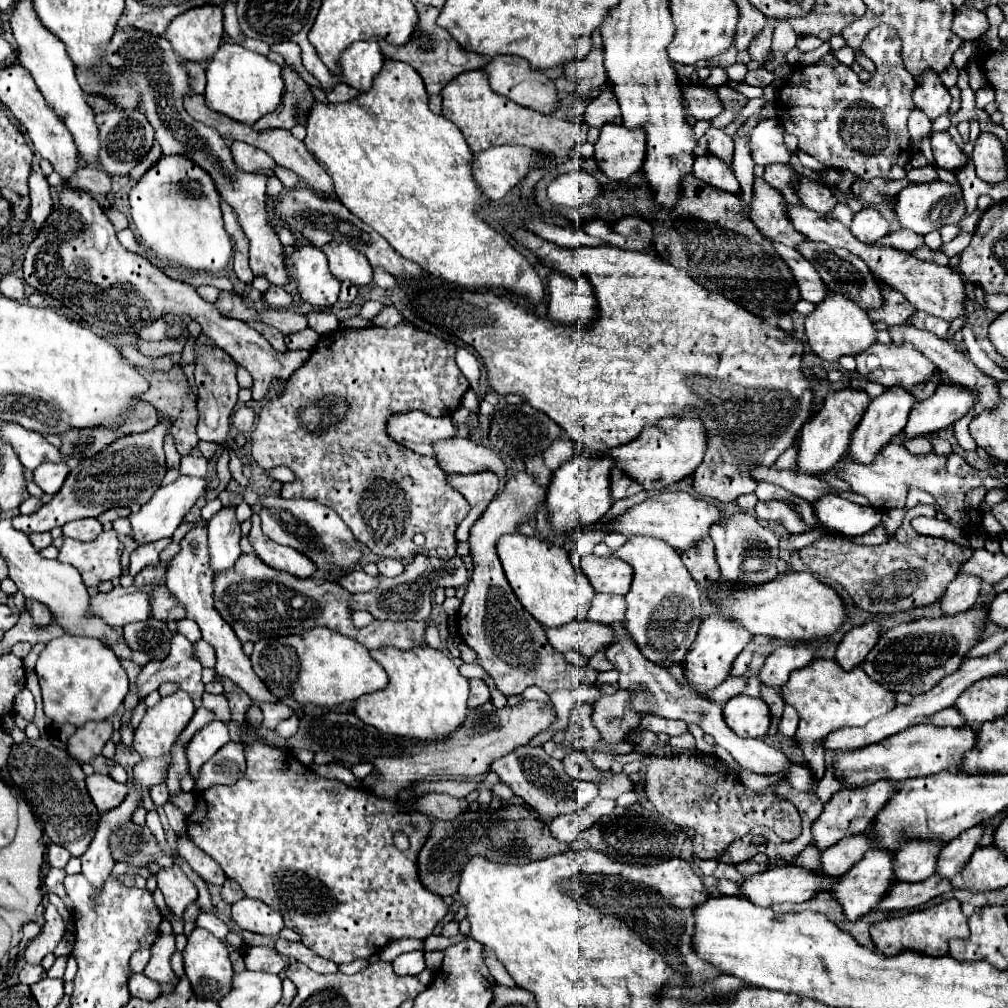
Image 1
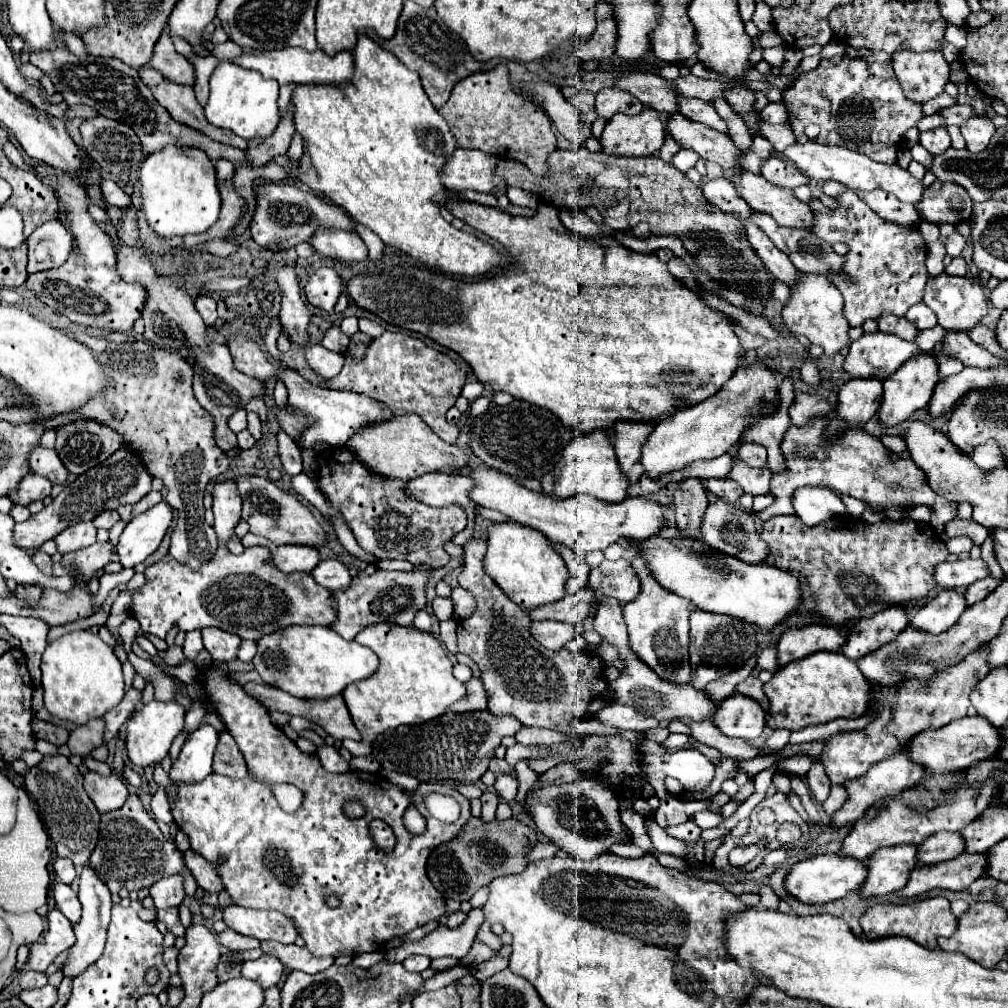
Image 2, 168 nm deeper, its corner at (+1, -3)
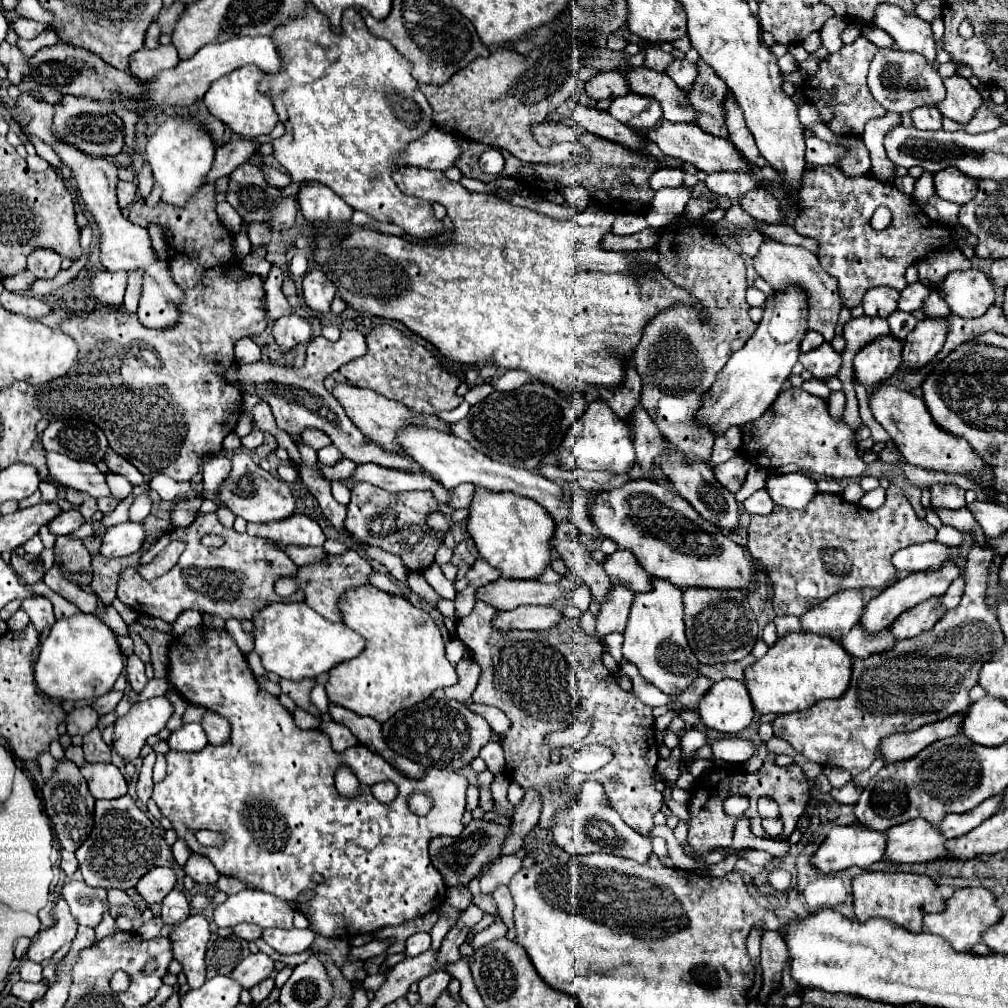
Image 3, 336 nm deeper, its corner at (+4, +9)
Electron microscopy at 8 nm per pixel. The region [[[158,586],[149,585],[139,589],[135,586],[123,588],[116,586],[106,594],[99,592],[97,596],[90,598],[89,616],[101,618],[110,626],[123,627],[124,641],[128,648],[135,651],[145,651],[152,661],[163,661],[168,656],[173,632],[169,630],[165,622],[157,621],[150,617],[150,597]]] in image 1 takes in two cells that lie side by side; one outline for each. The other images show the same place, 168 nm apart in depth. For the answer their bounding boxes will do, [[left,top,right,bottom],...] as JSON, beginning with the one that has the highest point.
[[89,586,158,627],[123,618,173,661]]

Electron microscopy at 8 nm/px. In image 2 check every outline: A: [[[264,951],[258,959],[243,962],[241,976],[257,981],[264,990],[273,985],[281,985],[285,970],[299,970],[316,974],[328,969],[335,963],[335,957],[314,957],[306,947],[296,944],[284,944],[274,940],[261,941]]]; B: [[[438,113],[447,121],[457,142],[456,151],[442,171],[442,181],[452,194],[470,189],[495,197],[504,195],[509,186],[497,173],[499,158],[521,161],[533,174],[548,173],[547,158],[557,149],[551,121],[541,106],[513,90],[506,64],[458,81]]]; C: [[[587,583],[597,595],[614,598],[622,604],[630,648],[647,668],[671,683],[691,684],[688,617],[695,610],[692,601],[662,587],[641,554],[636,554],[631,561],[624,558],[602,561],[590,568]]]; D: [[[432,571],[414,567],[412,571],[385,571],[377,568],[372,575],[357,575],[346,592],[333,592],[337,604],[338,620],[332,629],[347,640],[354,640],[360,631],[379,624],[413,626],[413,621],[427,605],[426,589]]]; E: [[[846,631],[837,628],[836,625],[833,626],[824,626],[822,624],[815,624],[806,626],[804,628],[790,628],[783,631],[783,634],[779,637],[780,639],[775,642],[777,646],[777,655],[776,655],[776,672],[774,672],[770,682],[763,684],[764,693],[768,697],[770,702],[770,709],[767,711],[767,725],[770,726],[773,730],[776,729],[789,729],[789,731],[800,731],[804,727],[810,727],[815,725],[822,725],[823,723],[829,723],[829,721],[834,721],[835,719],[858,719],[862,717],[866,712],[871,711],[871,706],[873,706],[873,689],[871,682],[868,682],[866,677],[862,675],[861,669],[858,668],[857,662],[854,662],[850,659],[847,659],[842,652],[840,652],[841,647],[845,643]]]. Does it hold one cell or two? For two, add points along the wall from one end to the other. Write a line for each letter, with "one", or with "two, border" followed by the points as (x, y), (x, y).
A: two, border (264, 953), (273, 954), (286, 969)
B: two, border (457, 148), (479, 148), (494, 154), (498, 158)
C: two, border (629, 561), (638, 578), (639, 589), (632, 600), (622, 605)
D: one
E: two, border (839, 651), (821, 650), (798, 660), (792, 660), (777, 670)

